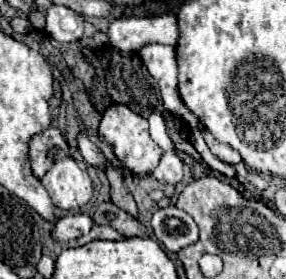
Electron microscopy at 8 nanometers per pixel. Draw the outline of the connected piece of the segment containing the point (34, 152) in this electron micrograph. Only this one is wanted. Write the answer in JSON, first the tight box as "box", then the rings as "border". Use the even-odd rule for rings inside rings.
{"box":[29,125,69,177],"border":[[[53,125],[37,133],[29,143],[29,161],[37,177],[43,177],[57,157],[67,157],[67,155],[69,155],[69,145],[61,135],[61,131]]]}

